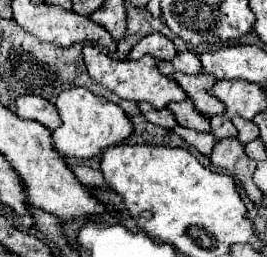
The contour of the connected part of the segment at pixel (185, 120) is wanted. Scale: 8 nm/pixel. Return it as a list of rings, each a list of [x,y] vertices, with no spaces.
[[[186,99],[182,103],[172,103],[172,105],[168,105],[168,109],[176,115],[176,121],[182,127],[188,127],[188,129],[194,129],[194,131],[200,131],[200,133],[208,133],[210,131],[208,119],[202,117],[200,113],[196,113],[196,109],[194,109],[190,99]]]

